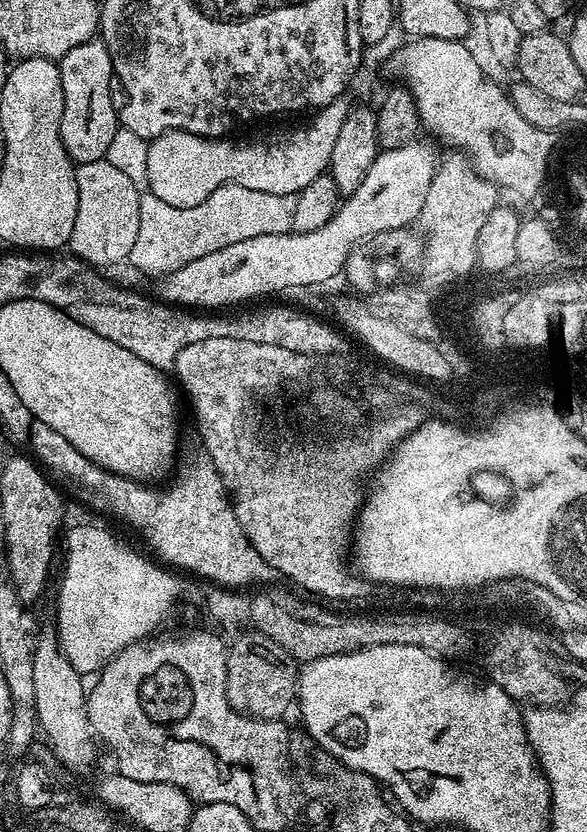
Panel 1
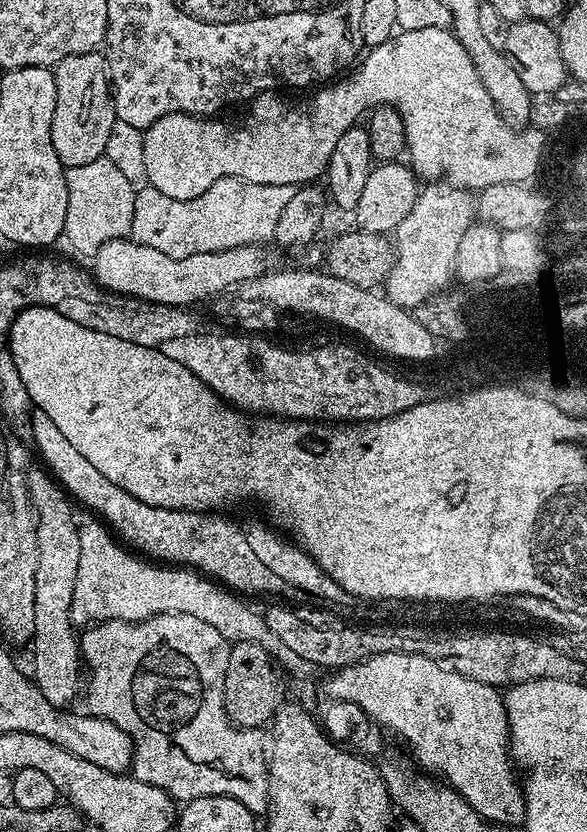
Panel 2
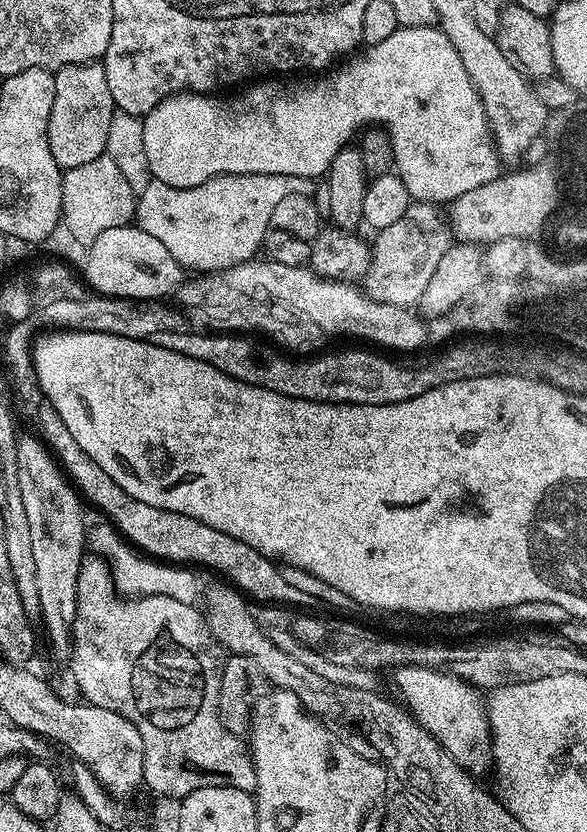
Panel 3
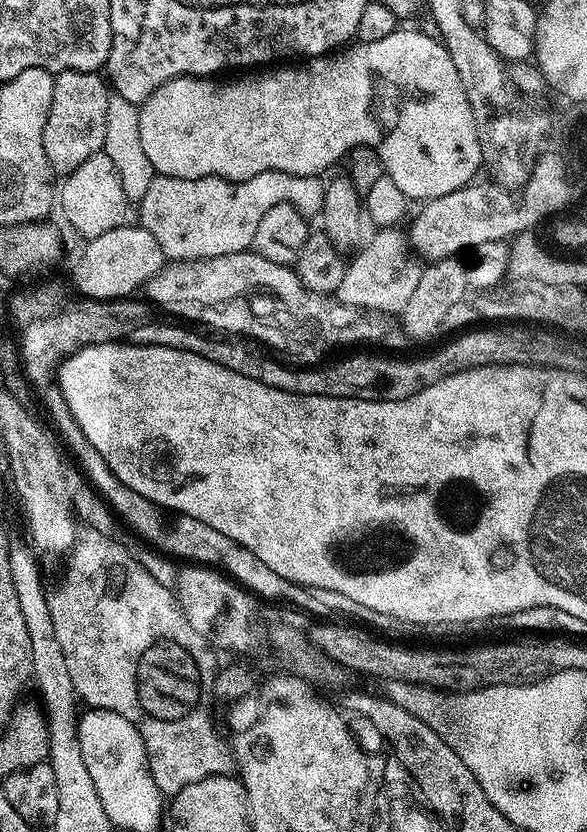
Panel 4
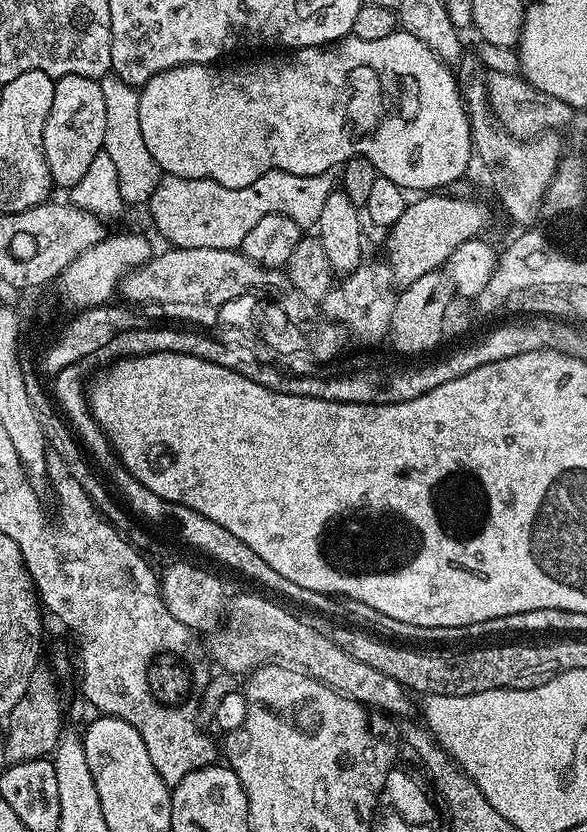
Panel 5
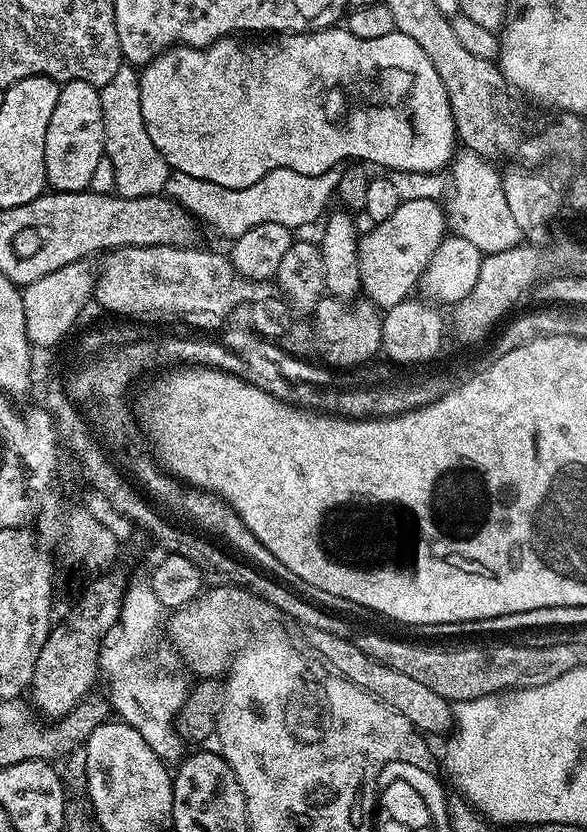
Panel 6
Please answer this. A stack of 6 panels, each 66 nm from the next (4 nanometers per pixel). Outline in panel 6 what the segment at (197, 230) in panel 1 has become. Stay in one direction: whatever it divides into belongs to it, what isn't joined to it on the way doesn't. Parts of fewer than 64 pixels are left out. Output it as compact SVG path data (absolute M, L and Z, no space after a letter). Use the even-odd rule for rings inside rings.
M340 166L317 176L279 168L266 174L249 188L227 188L214 182L206 182L202 178L190 178L190 174L169 171L163 195L175 204L180 204L201 225L209 224L218 235L235 238L262 222L278 222L287 228L299 230L314 223L316 219L319 221L325 215L324 207L327 206L328 199L333 199L338 178L342 178Z

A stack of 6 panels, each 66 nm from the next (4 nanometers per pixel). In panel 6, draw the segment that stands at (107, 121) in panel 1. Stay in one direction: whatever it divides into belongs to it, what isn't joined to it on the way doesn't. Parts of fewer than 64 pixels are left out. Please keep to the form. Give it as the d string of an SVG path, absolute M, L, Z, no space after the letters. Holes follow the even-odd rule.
M69 80L60 84L58 103L54 114L50 114L50 126L46 126L46 178L47 187L53 192L83 192L89 187L98 160L104 154L104 119L102 118L102 98L100 88L90 82Z

